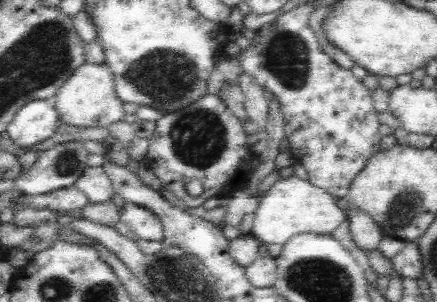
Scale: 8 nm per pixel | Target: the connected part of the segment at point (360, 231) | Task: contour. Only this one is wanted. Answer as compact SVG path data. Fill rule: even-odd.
M353 206L353 210L349 212L348 221L352 240L359 249L366 253L378 250L384 233L369 214Z

